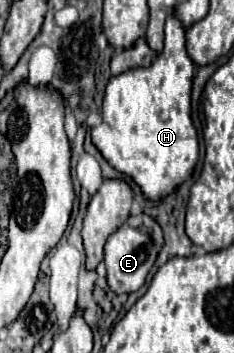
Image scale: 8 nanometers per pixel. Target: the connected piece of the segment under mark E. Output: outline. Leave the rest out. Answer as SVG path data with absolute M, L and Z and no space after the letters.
M131 215L113 235L109 235L109 239L105 243L105 265L107 265L109 287L117 295L137 291L145 283L145 279L147 279L159 251L163 249L163 245L165 245L163 229L153 217Z

